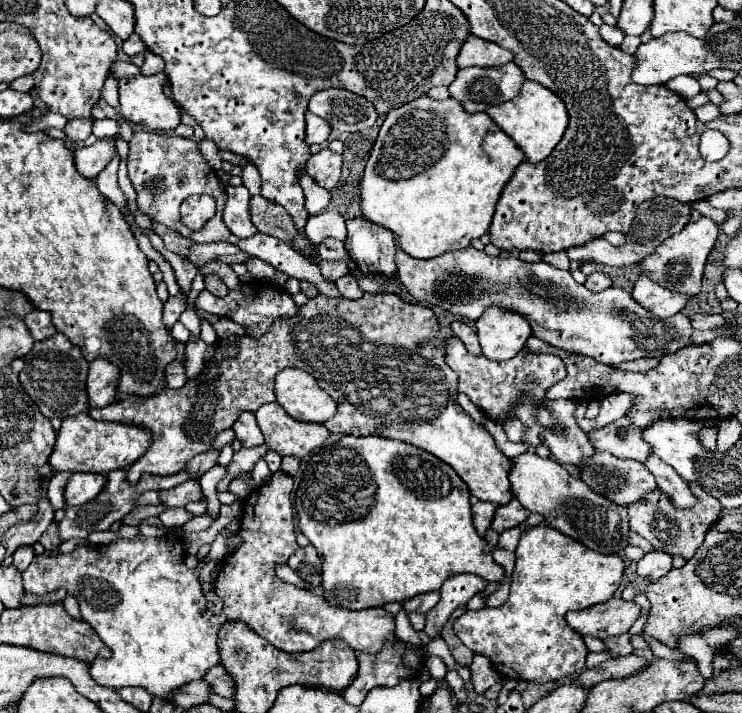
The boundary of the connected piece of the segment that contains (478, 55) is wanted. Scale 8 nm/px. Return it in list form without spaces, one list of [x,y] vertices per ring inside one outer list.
[[[470,35],[466,39],[466,43],[462,45],[460,53],[458,53],[458,67],[466,69],[466,67],[496,67],[496,65],[504,65],[512,61],[512,53],[492,41],[484,41],[480,37]]]

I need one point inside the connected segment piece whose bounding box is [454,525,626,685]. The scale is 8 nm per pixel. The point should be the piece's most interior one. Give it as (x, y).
(527, 638)

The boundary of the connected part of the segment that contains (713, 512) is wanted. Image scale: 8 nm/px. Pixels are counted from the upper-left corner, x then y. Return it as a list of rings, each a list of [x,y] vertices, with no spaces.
[[[692,483],[690,491],[698,497],[698,503],[692,509],[676,509],[668,501],[668,497],[658,489],[648,493],[642,501],[628,505],[626,509],[630,515],[630,529],[636,531],[638,535],[642,535],[658,551],[664,551],[670,555],[680,555],[688,561],[696,553],[698,545],[702,545],[704,533],[718,519],[718,513],[722,509],[722,505],[712,495],[706,495],[706,491],[702,491],[702,487],[698,487],[698,483]]]

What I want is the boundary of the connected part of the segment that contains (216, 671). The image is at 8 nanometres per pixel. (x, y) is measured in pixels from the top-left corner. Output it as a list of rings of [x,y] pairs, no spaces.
[[[214,665],[210,671],[206,671],[204,681],[208,681],[208,683],[214,687],[214,693],[216,693],[216,695],[232,697],[232,691],[234,691],[232,685],[234,685],[234,683],[232,683],[232,679],[228,677],[228,673],[224,671],[222,665]]]

